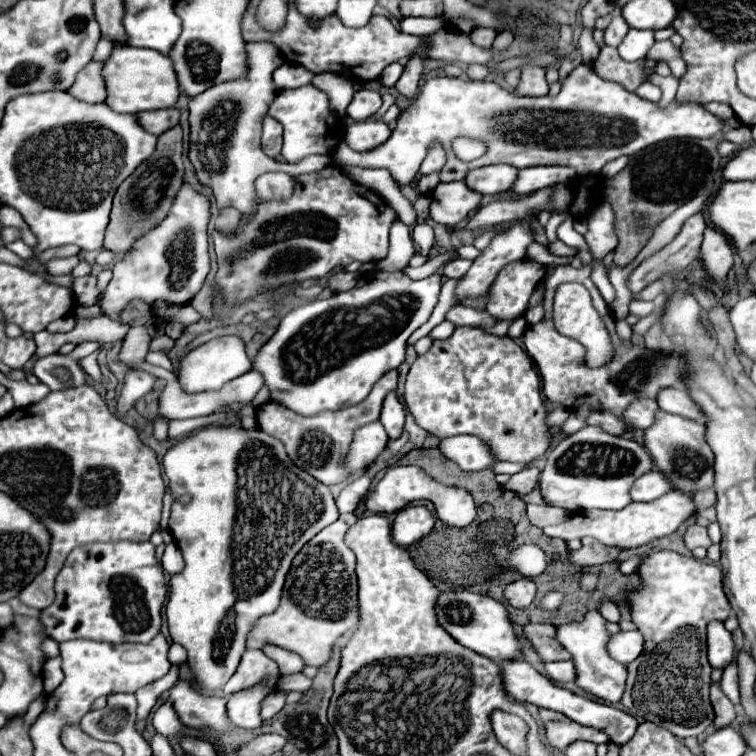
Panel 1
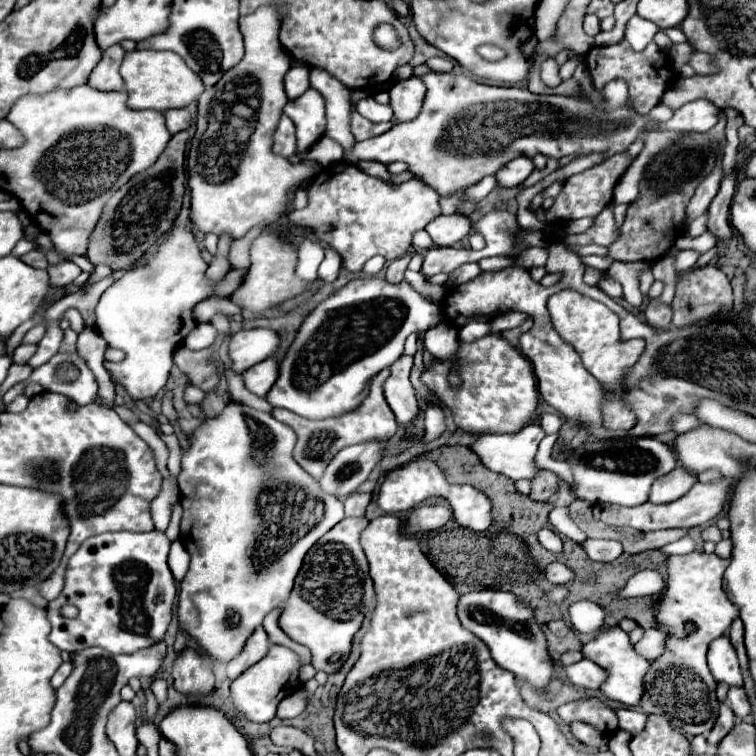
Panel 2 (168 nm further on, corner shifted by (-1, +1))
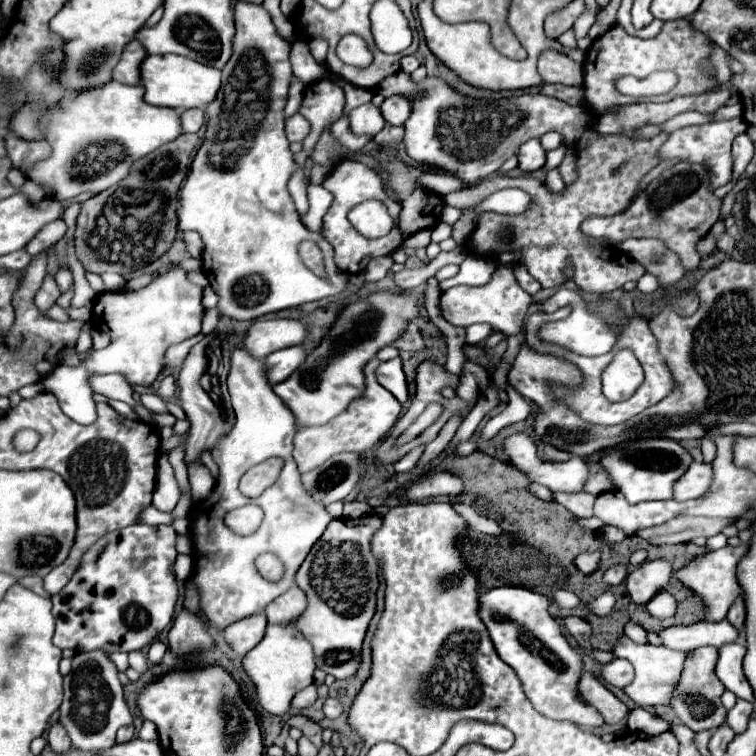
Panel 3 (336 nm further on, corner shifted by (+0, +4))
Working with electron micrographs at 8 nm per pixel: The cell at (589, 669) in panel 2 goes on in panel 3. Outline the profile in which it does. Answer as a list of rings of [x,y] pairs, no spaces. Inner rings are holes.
[[[613,659],[605,665],[601,665],[601,673],[599,673],[601,681],[605,685],[615,685],[615,687],[625,687],[627,683],[633,681],[633,667],[629,661],[625,659]]]

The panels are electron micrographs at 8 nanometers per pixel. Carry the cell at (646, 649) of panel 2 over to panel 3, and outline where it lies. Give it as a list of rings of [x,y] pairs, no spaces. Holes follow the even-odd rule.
[[[723,619],[719,623],[699,621],[691,625],[667,627],[659,633],[659,637],[663,641],[663,647],[675,649],[675,651],[689,651],[703,645],[721,647],[725,643],[733,643],[737,641],[739,631],[727,619]]]

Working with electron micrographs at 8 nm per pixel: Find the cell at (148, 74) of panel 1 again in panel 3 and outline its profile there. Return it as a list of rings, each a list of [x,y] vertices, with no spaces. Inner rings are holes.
[[[147,55],[141,63],[141,85],[145,87],[145,101],[149,105],[161,105],[161,101],[187,101],[183,103],[171,103],[161,107],[171,109],[191,109],[191,107],[207,107],[209,101],[217,95],[217,89],[221,85],[221,71],[201,65],[189,57],[183,55]]]

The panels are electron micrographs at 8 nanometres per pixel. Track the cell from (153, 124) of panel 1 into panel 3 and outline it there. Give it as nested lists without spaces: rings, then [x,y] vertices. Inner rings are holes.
[[[189,109],[181,113],[181,127],[185,133],[197,133],[205,123],[205,111],[203,109]]]

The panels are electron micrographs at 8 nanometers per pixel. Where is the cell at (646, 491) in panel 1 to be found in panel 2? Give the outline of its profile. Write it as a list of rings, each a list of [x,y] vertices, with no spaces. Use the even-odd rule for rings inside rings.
[[[678,466],[674,472],[666,474],[666,478],[658,478],[650,490],[650,500],[654,504],[668,504],[682,498],[694,484],[698,482],[696,474]]]

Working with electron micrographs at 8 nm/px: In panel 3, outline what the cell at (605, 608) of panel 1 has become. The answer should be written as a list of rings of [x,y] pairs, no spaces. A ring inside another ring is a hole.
[[[629,621],[629,623],[625,625],[625,635],[627,635],[629,639],[633,639],[635,643],[647,643],[647,639],[645,639],[647,631],[645,631],[641,625],[633,623],[633,621]]]

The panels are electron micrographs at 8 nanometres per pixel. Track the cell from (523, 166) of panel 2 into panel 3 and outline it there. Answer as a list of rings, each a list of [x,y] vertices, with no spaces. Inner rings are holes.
[[[531,139],[521,145],[519,149],[519,169],[525,173],[533,173],[545,165],[545,151],[539,143],[539,139]]]

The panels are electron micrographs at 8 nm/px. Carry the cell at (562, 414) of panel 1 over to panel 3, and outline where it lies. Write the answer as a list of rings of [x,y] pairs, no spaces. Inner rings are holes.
[[[513,433],[503,439],[503,451],[507,461],[519,471],[529,475],[531,483],[549,487],[551,491],[581,491],[587,479],[587,465],[583,459],[579,463],[551,463],[537,453],[535,439],[527,433]]]

